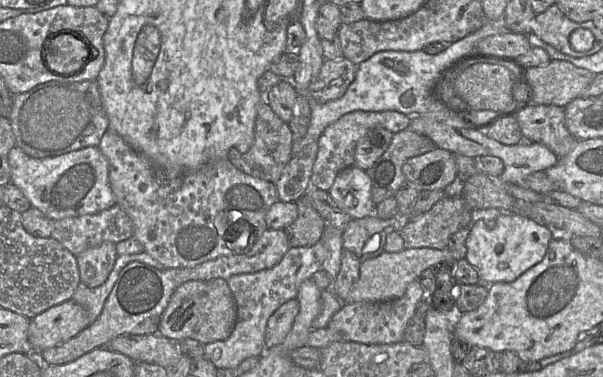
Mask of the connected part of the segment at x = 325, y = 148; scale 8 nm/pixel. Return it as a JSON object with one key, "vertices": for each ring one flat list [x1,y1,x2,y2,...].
{"vertices":[[362,111,349,112,328,125,317,140,318,153,310,178,311,188,329,191,336,176,344,169,354,165,355,148,366,132,374,127,383,127,397,133,409,127,410,117,397,111]]}

